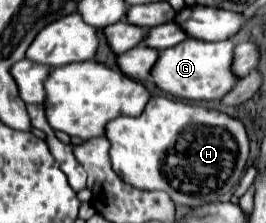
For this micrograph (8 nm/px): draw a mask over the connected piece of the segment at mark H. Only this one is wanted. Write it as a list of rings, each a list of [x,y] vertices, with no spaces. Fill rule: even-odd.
[[[166,96],[150,98],[144,112],[136,118],[118,116],[108,122],[104,128],[104,136],[110,142],[110,162],[112,170],[126,182],[136,186],[138,190],[162,190],[180,204],[180,206],[204,206],[210,202],[218,202],[234,190],[238,180],[244,174],[244,166],[248,160],[248,136],[244,124],[218,112],[202,106],[192,106],[180,100],[170,100]]]

